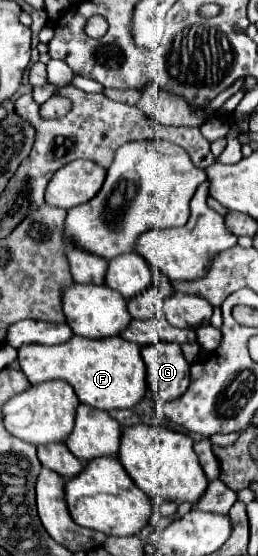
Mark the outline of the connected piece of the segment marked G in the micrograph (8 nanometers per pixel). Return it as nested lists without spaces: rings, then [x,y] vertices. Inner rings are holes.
[[[157,342],[157,346],[141,348],[147,364],[147,385],[152,394],[163,402],[177,400],[191,384],[189,362],[183,358],[181,346]]]

